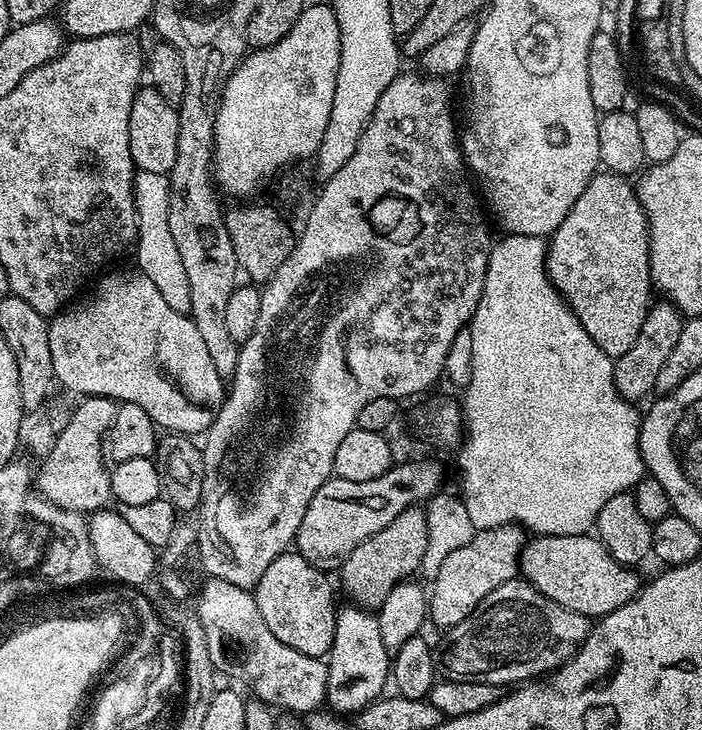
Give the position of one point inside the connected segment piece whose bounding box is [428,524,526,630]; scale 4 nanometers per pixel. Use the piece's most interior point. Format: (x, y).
(492, 556)

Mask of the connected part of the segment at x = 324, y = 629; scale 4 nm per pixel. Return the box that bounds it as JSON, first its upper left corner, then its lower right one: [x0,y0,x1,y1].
[255,550,338,658]

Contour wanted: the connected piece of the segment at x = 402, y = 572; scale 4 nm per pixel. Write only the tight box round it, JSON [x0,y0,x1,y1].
[338,506,427,610]

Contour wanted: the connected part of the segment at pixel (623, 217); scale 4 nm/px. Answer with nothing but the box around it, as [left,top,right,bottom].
[544,170,654,356]

